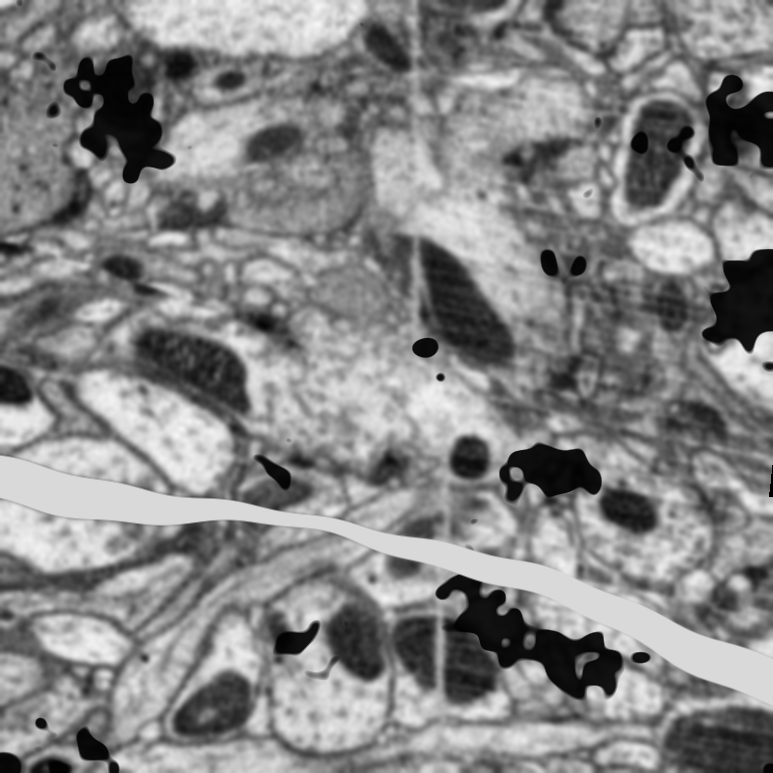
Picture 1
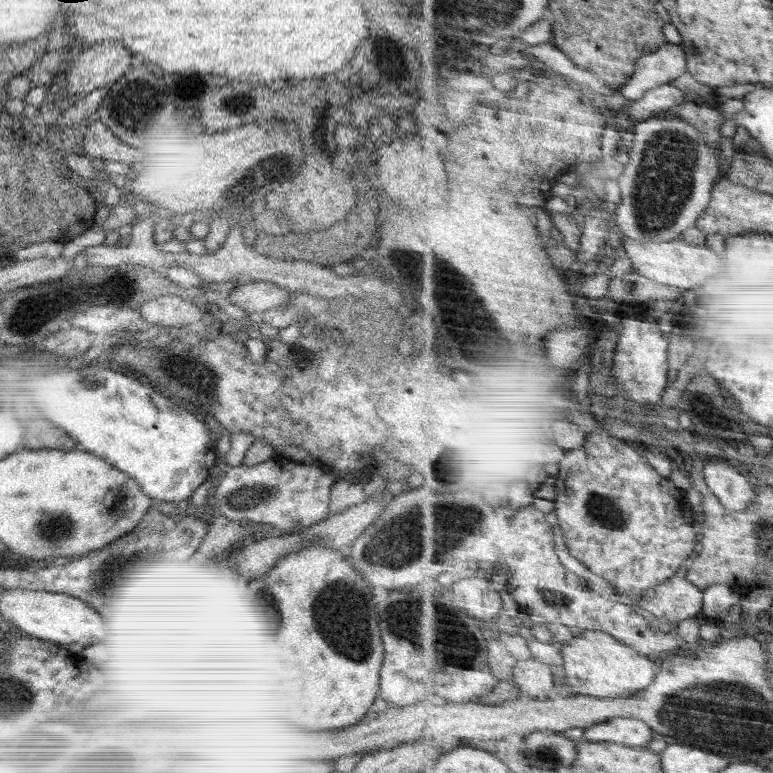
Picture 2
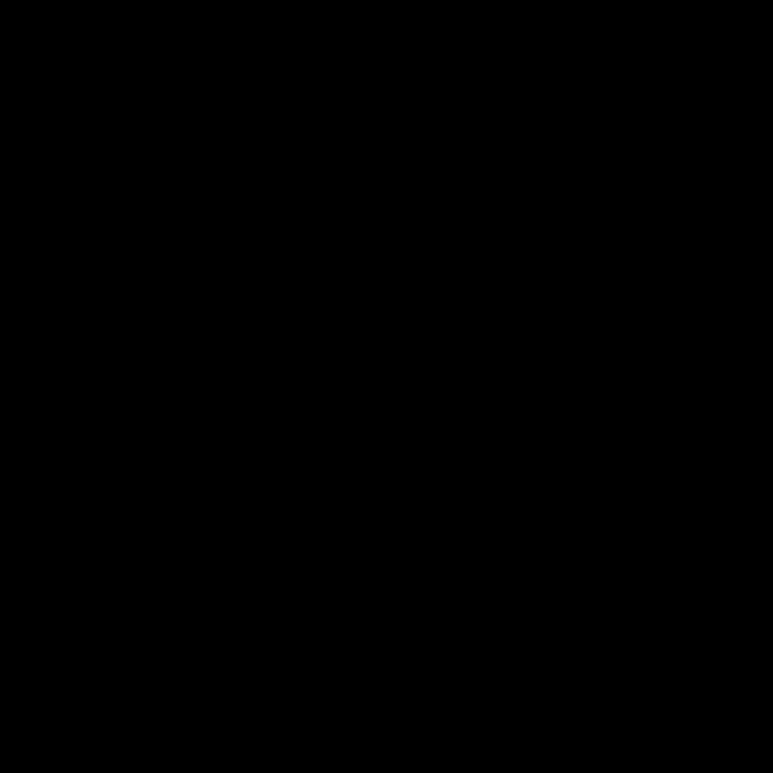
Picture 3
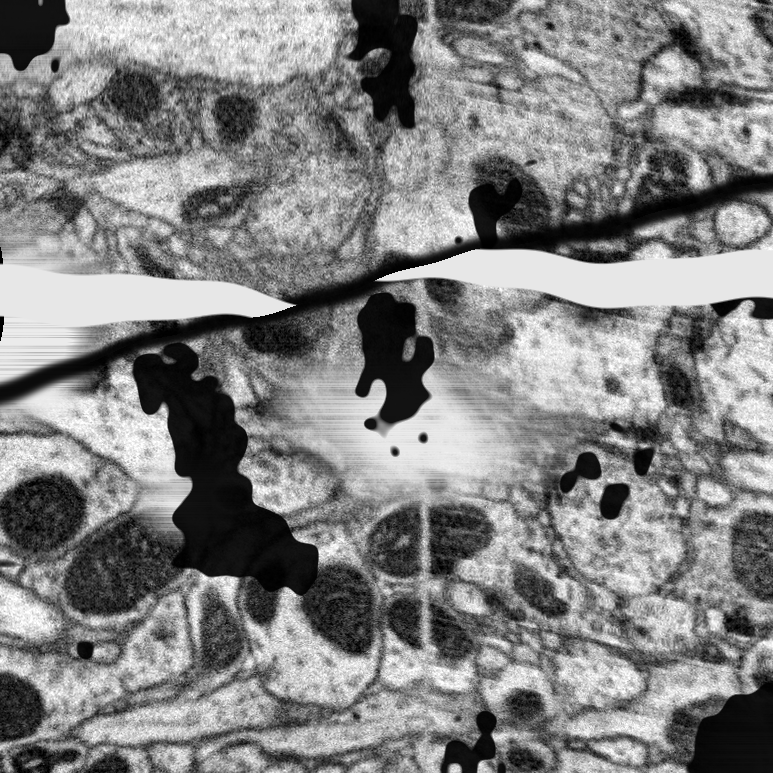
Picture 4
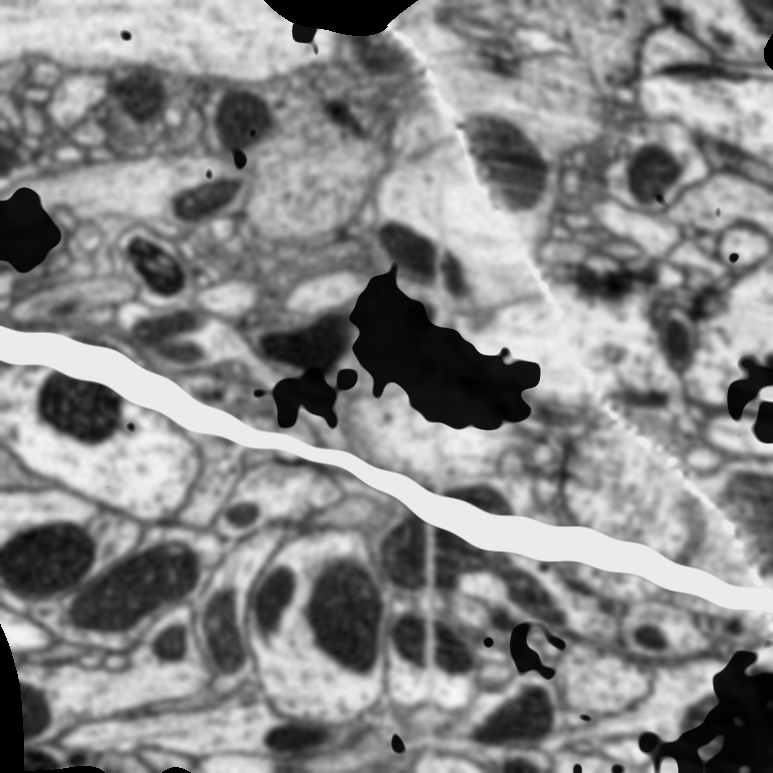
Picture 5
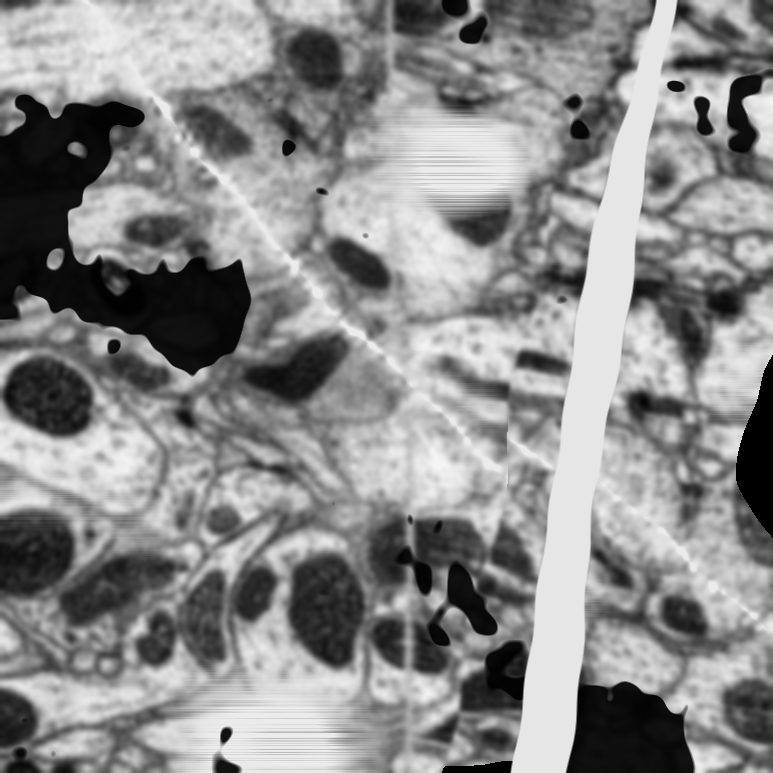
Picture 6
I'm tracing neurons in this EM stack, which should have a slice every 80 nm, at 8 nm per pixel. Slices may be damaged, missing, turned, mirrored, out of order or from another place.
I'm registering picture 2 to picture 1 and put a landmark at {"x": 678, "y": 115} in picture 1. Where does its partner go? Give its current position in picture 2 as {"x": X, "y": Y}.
{"x": 689, "y": 139}

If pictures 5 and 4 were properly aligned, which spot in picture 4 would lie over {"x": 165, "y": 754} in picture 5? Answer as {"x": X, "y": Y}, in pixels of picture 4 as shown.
{"x": 160, "y": 742}

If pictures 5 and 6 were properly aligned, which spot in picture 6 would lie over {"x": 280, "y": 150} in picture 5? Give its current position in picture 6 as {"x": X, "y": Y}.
{"x": 233, "y": 164}

